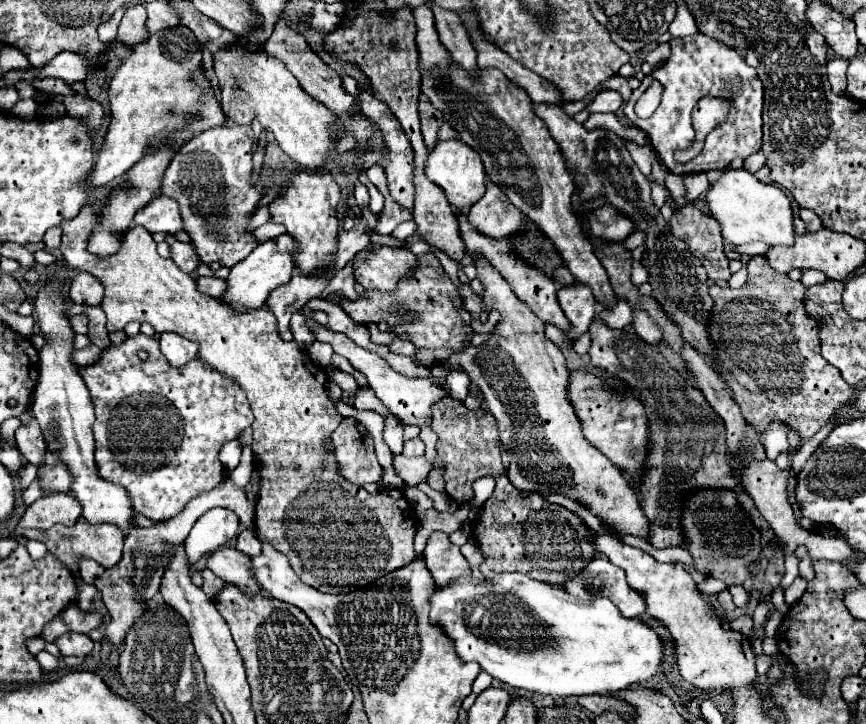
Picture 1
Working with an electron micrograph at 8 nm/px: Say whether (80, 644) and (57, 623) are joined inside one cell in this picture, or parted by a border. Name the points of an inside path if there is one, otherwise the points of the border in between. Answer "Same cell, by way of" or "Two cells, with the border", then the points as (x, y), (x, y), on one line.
Two cells, with the border (55, 643), (55, 640), (59, 636), (62, 636), (63, 634), (66, 634), (69, 631)

